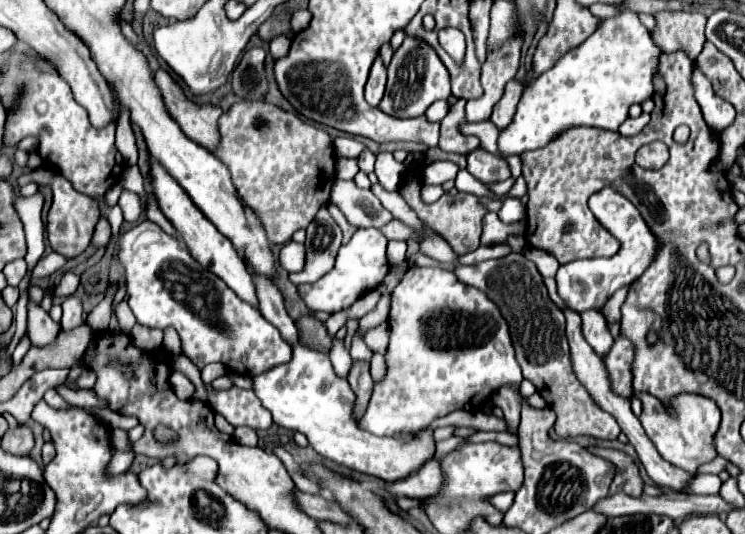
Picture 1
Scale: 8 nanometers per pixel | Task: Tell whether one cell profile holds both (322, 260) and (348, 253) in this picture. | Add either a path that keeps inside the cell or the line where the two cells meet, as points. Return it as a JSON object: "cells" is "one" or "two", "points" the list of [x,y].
{"cells":"two","points":[[298,287],[305,284],[313,284],[313,282],[317,282],[319,278],[327,274],[329,270],[332,270],[342,243]]}

